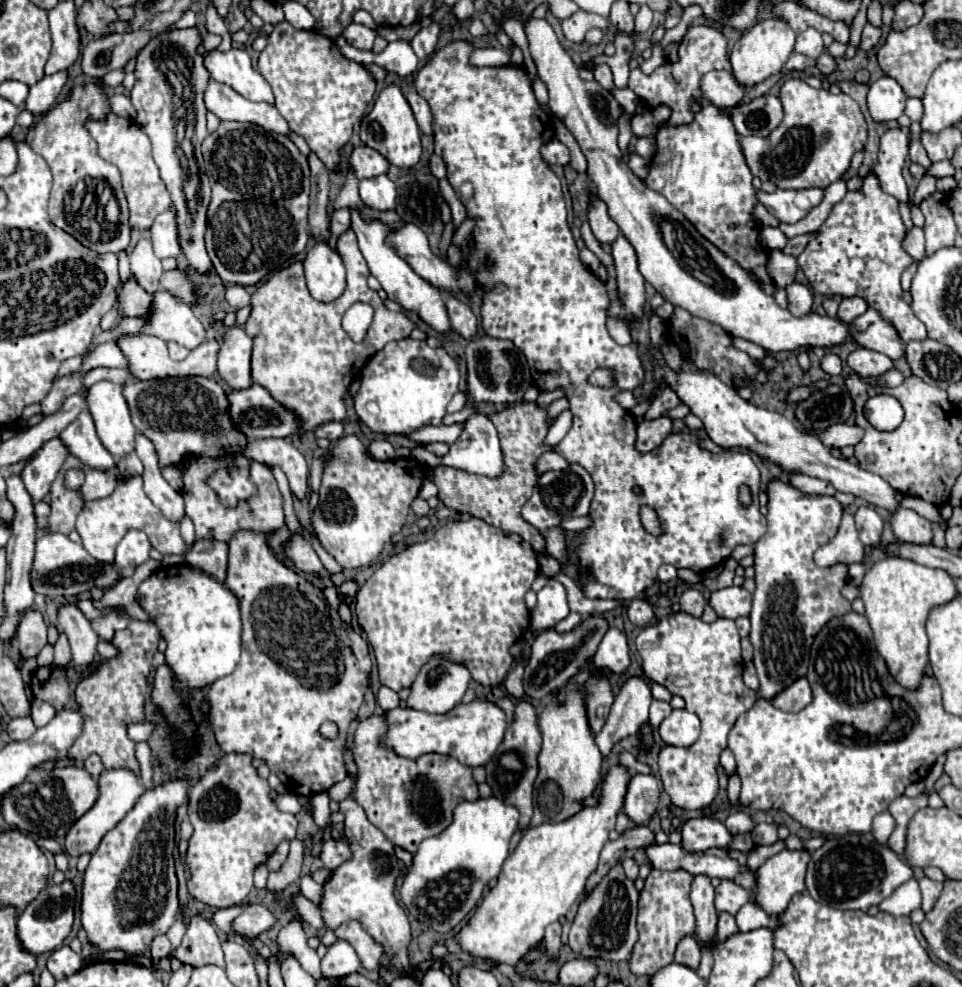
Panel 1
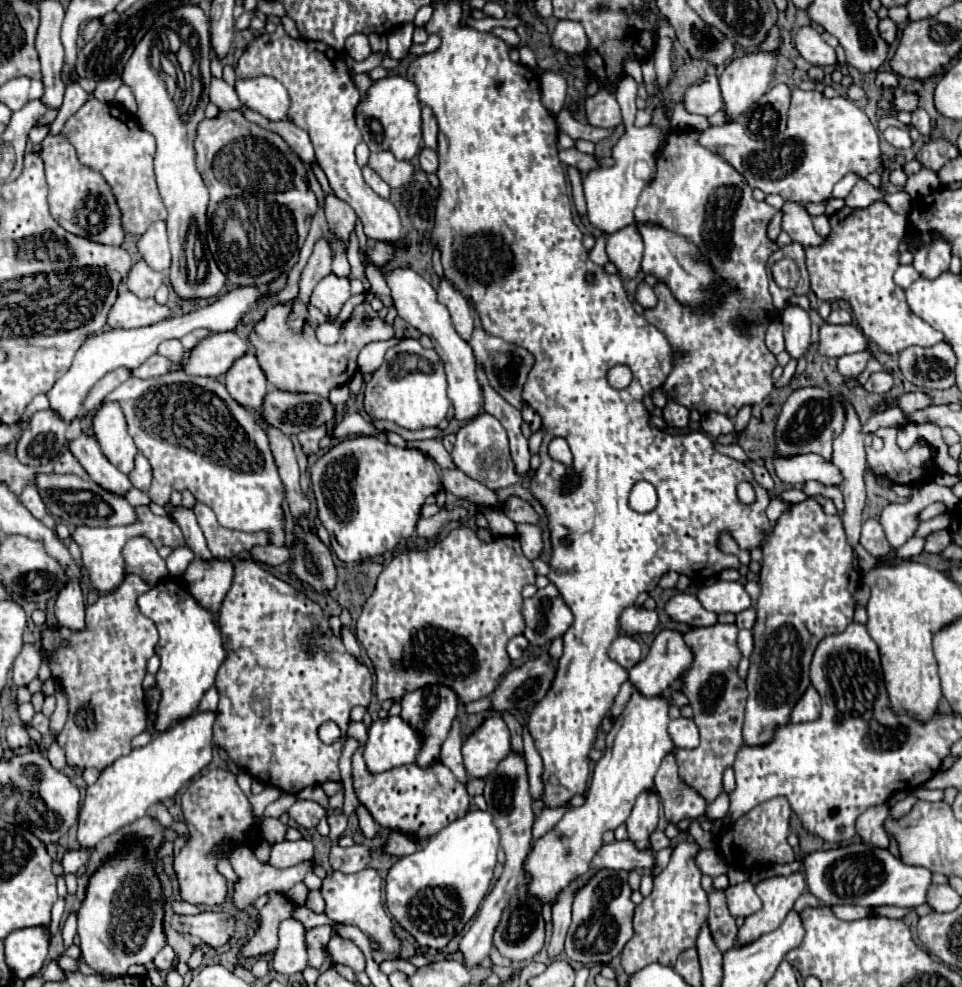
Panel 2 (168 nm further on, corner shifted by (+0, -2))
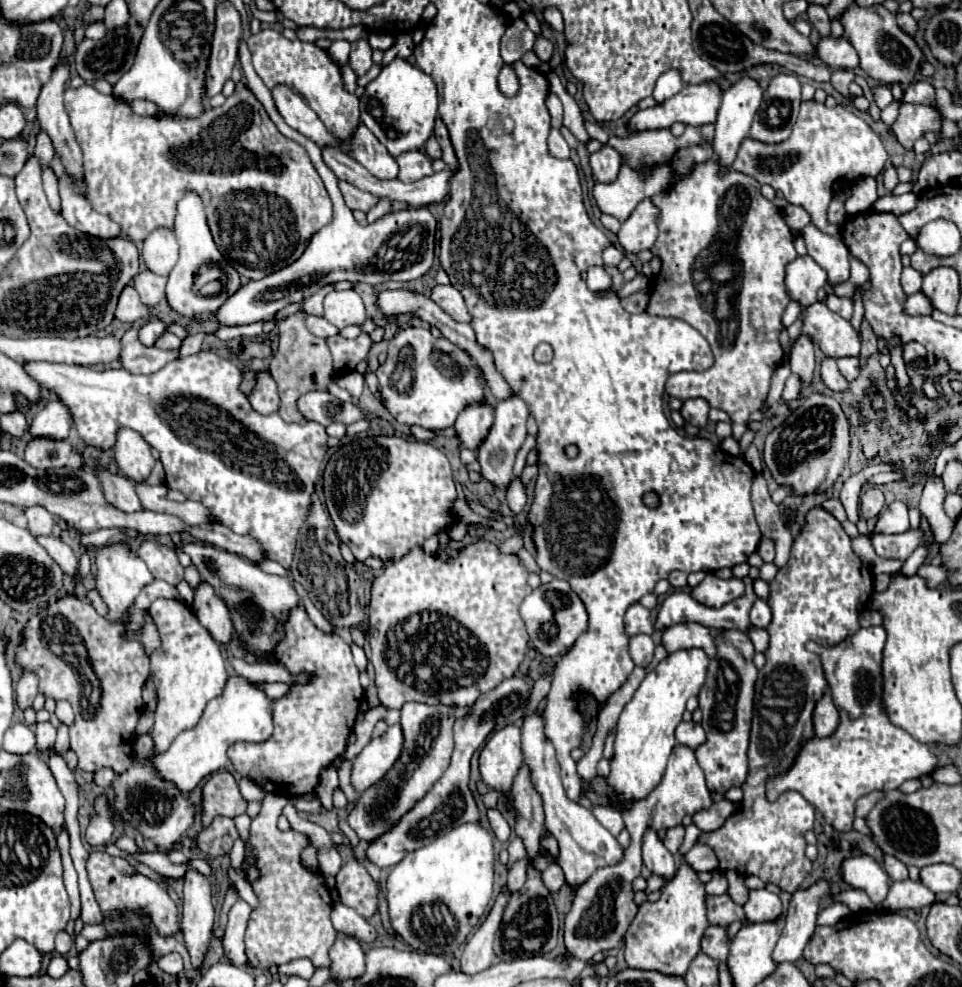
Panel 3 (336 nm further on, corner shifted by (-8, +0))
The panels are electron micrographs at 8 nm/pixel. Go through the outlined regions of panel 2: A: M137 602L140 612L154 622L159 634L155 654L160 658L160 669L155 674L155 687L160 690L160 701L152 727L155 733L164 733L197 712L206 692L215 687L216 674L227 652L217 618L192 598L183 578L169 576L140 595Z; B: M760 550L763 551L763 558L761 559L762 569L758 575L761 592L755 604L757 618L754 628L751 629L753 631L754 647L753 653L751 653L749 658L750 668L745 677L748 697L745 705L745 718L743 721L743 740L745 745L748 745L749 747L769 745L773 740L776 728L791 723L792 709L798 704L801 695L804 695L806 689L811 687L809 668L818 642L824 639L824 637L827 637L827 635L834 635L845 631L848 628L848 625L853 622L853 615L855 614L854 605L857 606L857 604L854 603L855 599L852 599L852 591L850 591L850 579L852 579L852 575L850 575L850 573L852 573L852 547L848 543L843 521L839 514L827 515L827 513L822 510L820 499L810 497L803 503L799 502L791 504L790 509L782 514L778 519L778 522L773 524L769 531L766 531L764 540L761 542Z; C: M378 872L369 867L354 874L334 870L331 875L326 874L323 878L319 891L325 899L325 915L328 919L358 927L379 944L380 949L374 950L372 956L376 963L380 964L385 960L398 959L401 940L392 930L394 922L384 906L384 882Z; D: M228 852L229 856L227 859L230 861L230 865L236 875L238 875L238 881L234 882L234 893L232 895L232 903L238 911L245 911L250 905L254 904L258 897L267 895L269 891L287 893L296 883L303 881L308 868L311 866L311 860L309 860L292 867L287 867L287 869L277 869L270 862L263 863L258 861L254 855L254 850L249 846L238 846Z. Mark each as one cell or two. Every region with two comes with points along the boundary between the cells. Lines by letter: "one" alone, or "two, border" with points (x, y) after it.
A: one
B: one
C: one
D: one

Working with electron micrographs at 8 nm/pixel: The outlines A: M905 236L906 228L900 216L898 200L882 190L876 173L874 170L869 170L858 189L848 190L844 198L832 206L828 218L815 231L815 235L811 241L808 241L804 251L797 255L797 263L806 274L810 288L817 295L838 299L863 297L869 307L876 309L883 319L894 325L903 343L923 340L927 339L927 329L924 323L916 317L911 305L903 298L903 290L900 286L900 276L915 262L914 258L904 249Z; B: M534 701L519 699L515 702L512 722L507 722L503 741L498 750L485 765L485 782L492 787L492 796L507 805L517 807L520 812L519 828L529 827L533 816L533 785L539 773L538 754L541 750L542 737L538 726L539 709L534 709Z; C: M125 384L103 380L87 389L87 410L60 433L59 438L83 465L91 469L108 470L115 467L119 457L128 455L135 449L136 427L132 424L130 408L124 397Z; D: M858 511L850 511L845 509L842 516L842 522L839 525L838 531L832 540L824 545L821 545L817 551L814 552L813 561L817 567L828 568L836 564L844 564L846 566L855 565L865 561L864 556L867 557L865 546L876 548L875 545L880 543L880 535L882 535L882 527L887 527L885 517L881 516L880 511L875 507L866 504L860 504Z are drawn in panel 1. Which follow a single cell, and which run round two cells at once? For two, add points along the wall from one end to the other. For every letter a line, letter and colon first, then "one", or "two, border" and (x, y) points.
A: one
B: one
C: two, border (86, 410), (91, 414), (97, 437), (117, 457)
D: two, border (852, 511), (855, 529), (860, 542), (864, 546)

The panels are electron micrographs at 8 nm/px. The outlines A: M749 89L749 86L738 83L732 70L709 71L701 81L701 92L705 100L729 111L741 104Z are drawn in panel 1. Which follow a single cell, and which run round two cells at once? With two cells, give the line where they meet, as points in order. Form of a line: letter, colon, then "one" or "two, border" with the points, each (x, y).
A: one

